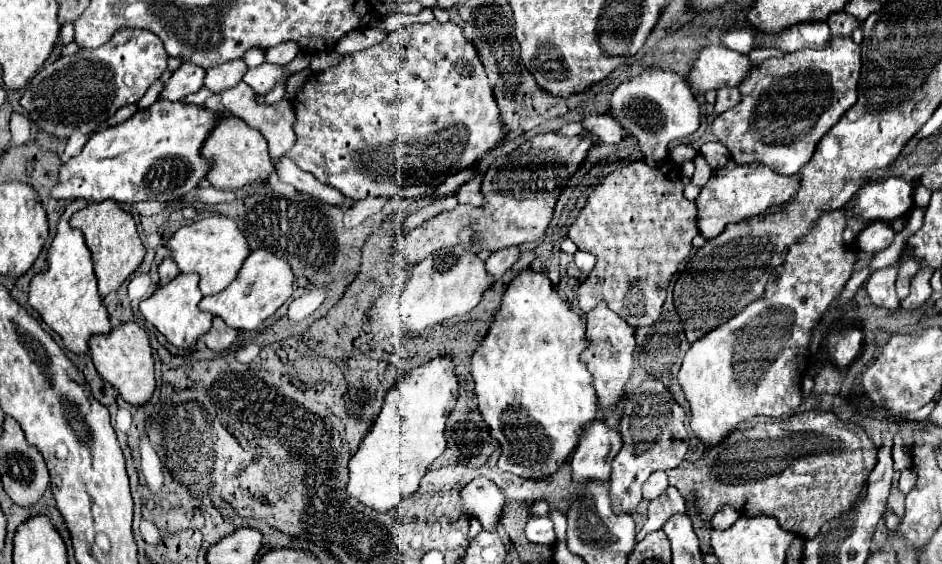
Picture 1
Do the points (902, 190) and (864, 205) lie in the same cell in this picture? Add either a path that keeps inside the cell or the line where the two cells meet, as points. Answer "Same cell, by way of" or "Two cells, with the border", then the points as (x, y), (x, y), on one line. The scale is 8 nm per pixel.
Same cell, by way of (899, 183), (882, 196), (873, 194)

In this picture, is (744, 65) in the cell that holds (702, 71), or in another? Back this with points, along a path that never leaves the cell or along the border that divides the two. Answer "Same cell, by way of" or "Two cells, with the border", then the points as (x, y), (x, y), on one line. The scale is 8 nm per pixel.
Same cell, by way of (723, 59)

